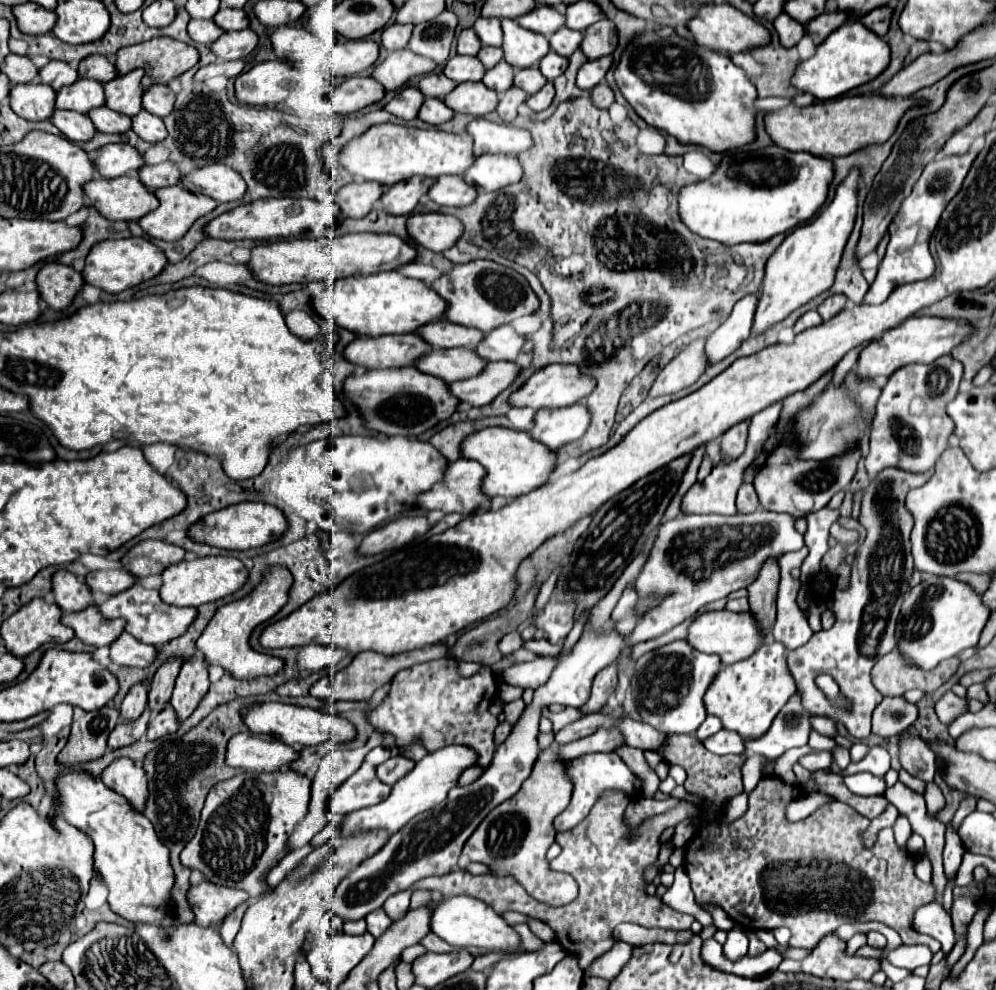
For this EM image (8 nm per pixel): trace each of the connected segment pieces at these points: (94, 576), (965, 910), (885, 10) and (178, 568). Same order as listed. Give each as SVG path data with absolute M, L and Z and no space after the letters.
M95 570L87 574L85 582L91 590L101 590L107 594L119 594L127 590L131 584L137 582L133 574L127 574L127 570Z
M959 898L953 902L951 906L951 918L953 918L953 926L957 934L965 934L967 932L967 924L971 922L973 914L977 912L977 904L969 898Z
M881 6L859 18L861 24L865 24L869 30L873 30L879 36L885 36L891 26L891 16L893 16L893 6Z
M205 556L195 560L183 560L179 564L169 566L161 574L161 598L173 606L201 606L215 600L223 600L241 590L249 578L249 570L245 564L233 556Z

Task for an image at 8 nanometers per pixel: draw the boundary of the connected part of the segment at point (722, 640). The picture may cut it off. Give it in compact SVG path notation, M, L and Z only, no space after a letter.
M709 610L709 612L695 616L685 640L699 652L717 654L721 658L721 664L727 666L727 664L749 658L763 644L763 634L749 612L747 614L733 614L729 610L719 610L719 612Z

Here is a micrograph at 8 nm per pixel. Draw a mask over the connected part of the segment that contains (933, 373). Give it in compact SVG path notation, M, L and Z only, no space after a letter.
M943 356L935 364L911 364L899 368L885 384L875 410L875 424L871 430L871 450L867 456L867 474L873 478L879 470L895 466L913 474L923 474L935 468L939 456L947 448L947 438L955 424L945 408L959 392L963 378L963 364L953 356Z

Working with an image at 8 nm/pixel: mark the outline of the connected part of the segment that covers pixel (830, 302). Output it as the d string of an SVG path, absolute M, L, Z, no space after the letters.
M843 294L829 296L829 298L817 308L817 312L821 314L823 320L831 320L835 314L839 314L839 312L845 308L845 302L847 302L847 298L845 298Z

